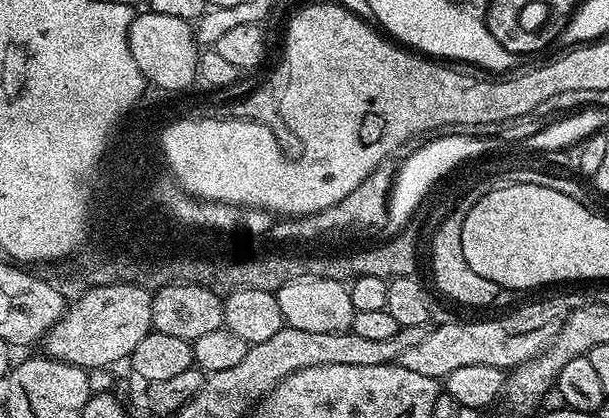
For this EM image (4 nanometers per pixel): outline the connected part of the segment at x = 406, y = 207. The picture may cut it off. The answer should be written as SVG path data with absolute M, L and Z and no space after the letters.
M456 134L453 137L436 136L425 145L417 148L396 170L388 194L388 215L386 226L393 231L406 228L411 217L426 197L434 183L439 182L451 171L456 172L463 163L463 157L489 153L491 139L473 138L471 135Z

